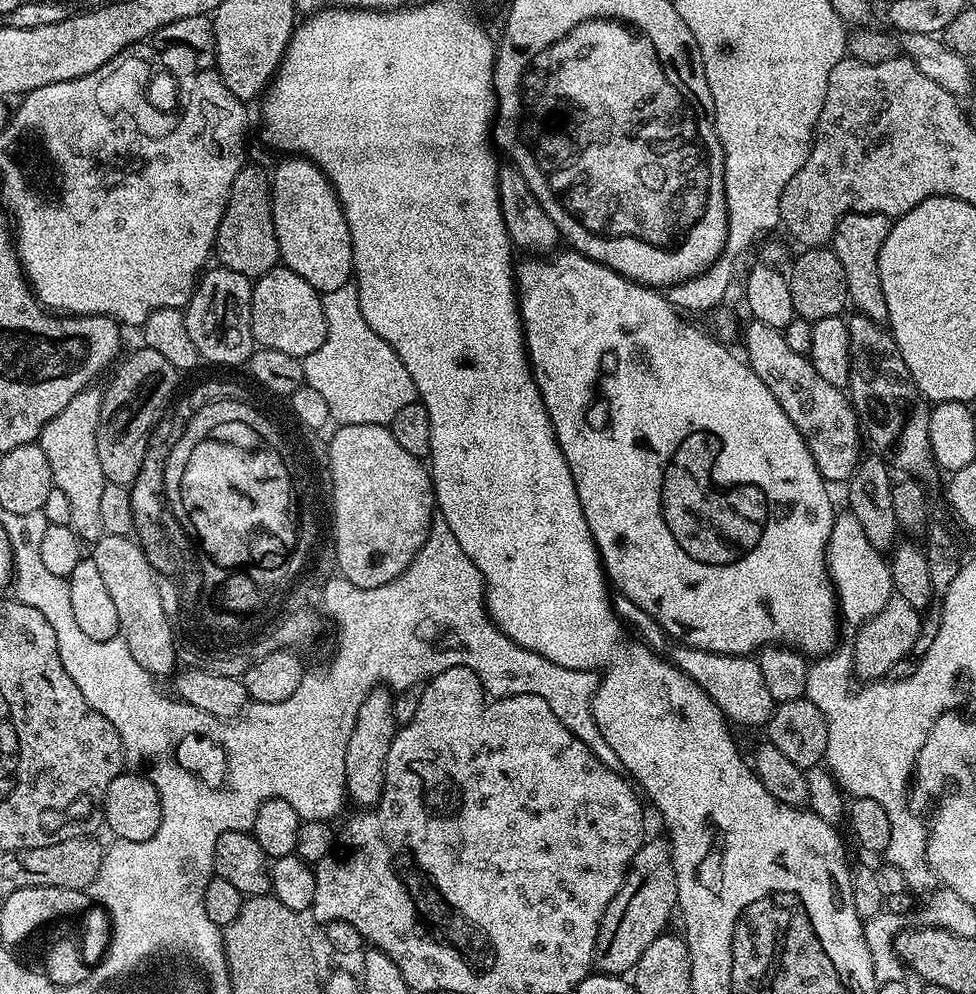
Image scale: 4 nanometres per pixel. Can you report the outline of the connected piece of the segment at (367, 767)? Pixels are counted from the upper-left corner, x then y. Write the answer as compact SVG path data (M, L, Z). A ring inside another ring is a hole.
M383 686L373 688L371 694L364 699L358 710L358 718L354 722L354 730L350 730L350 742L346 742L346 786L347 799L352 800L361 809L367 810L380 801L384 792L384 771L386 770L386 754L390 754L390 742L396 737L397 722L392 705L393 693Z

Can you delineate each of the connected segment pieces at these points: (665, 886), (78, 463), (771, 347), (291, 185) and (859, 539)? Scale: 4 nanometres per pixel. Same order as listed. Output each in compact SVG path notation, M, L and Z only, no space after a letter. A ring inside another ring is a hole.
M645 839L638 854L634 854L618 894L606 906L596 939L598 968L604 974L628 974L635 969L646 946L665 931L668 919L674 916L676 903L676 875L672 865L672 846L667 839Z
M96 386L84 388L65 406L59 414L54 414L50 422L40 432L39 444L42 450L46 450L46 458L50 458L50 474L52 483L62 494L66 494L66 499L70 501L70 527L76 531L77 536L84 542L95 542L104 536L104 527L101 517L102 490L106 483L102 474L102 462L98 462L98 442L96 441L96 423L102 410L103 391Z
M753 319L747 323L742 328L742 340L744 336L743 355L748 367L754 370L754 374L758 374L758 378L762 378L766 390L774 394L786 418L794 422L825 481L851 480L862 459L862 429L851 399L841 389L830 386L830 382L826 382L826 378L814 370L807 356L790 350L781 329Z
M284 158L284 161L270 176L272 189L272 217L274 218L274 234L278 238L278 250L283 267L294 270L298 278L310 282L314 290L321 294L330 290L338 290L338 286L346 286L354 276L352 263L354 250L350 242L350 226L346 226L344 211L332 183L326 174L311 160L303 158Z
M851 510L837 515L830 530L828 543L828 576L836 590L836 603L839 615L851 626L859 626L865 620L874 618L888 599L893 596L892 569L885 553L870 544L866 530L858 522Z

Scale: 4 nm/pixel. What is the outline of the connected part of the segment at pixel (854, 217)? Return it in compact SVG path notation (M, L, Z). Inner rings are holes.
M852 212L838 221L836 232L830 241L830 247L835 252L838 262L842 262L842 271L846 274L851 307L859 315L882 325L888 323L888 311L886 310L886 294L882 294L878 258L882 250L882 242L886 242L886 234L890 234L892 225L893 221L882 214Z

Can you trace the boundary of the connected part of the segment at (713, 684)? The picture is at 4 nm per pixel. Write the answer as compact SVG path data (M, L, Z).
M676 646L670 653L670 659L676 667L681 668L686 675L722 710L724 717L733 725L745 724L746 727L765 725L772 716L776 700L772 698L771 685L763 681L760 665L752 656L727 656L726 654L714 654L697 648L685 648Z

